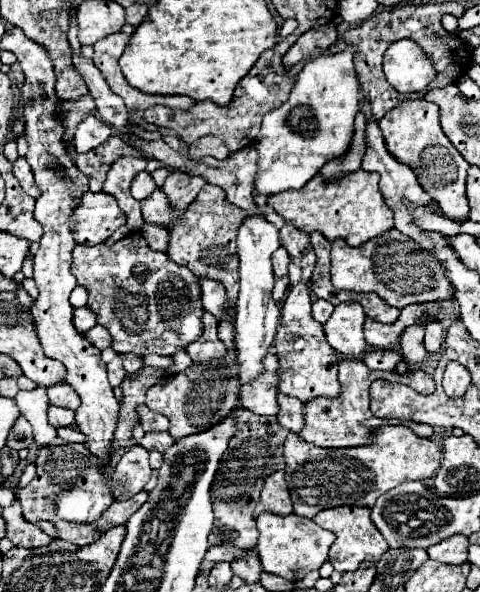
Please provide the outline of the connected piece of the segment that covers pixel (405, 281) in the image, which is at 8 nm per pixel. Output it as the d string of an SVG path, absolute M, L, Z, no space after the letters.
M391 228L357 248L347 246L345 240L333 242L331 280L333 286L339 290L375 292L389 306L395 306L399 310L415 302L441 302L455 298L455 288L447 278L445 266L435 258L433 252L423 250L413 238L401 234L397 228Z

